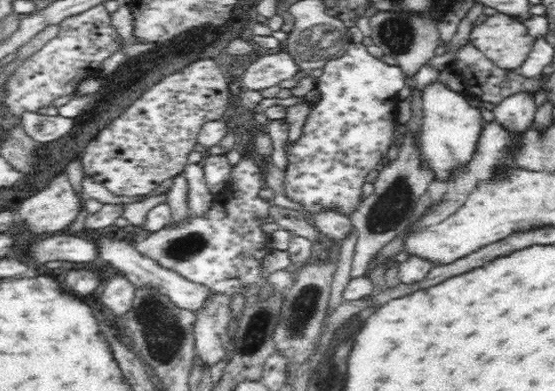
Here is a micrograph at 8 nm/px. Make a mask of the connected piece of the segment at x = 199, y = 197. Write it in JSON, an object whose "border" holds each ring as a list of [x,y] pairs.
{"border":[[[186,164],[180,174],[186,180],[185,200],[188,211],[192,214],[201,214],[210,201],[210,191],[204,181],[203,167],[199,164]]]}

